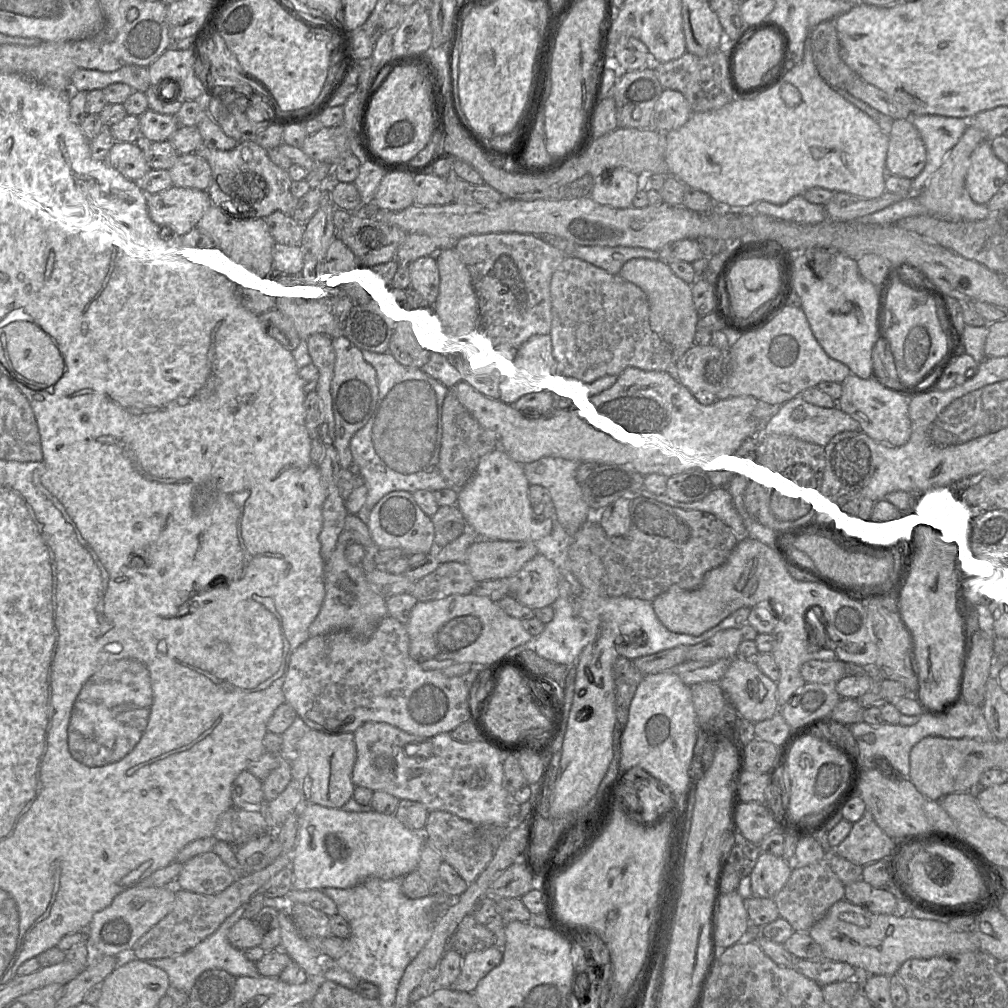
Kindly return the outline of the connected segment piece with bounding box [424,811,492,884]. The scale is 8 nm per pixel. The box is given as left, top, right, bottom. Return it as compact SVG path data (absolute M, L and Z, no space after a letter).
M446 811L428 813L424 829L426 842L440 856L442 863L453 868L466 884L471 884L480 876L490 861L492 848L474 834L474 827L458 816Z

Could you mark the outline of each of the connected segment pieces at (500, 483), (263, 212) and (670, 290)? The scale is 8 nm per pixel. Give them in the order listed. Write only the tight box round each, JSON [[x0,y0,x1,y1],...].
[[457,448,552,541],[196,140,297,219],[619,258,699,363]]

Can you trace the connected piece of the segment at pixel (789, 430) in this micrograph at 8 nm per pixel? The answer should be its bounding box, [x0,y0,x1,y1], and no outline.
[765,396,861,448]

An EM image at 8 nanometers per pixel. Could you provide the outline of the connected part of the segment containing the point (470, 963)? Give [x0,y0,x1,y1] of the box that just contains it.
[448,946,501,993]

